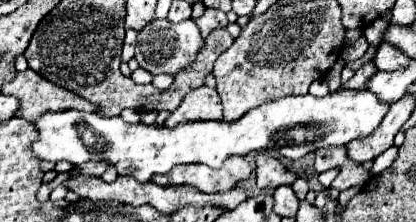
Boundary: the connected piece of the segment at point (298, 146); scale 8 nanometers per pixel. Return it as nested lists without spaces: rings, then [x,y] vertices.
[[[339,90],[323,98],[287,96],[247,112],[233,124],[219,122],[187,122],[175,128],[127,124],[121,116],[101,116],[97,112],[47,112],[37,120],[39,140],[33,152],[41,160],[67,160],[79,166],[89,160],[105,160],[117,168],[119,176],[133,176],[141,182],[151,182],[153,174],[167,174],[173,166],[201,162],[211,168],[221,168],[229,156],[247,156],[251,150],[279,152],[289,160],[303,158],[309,152],[325,146],[345,146],[351,140],[369,136],[385,118],[389,102],[377,100],[369,90]]]

